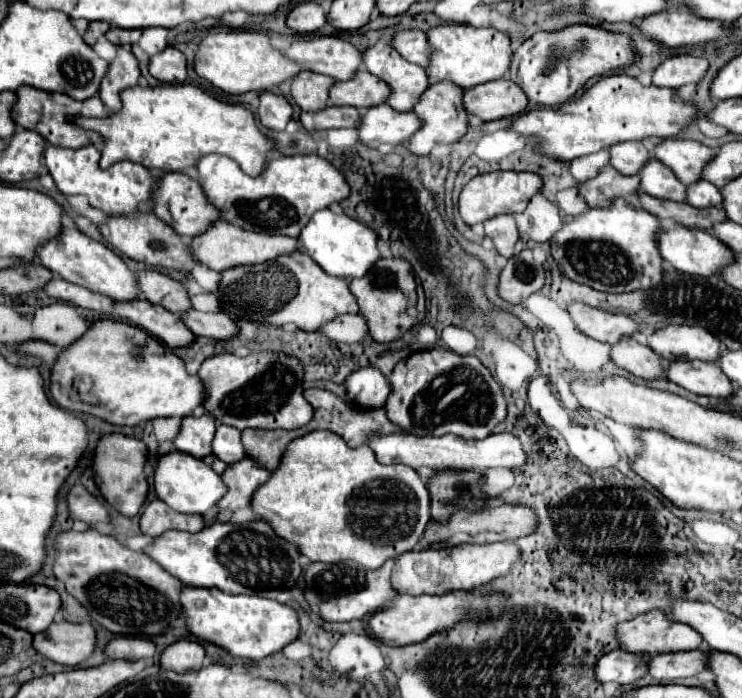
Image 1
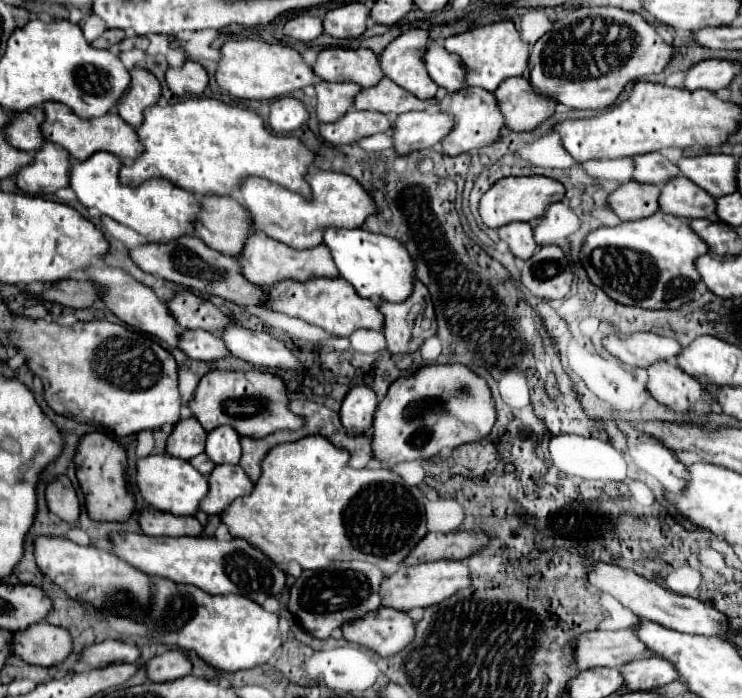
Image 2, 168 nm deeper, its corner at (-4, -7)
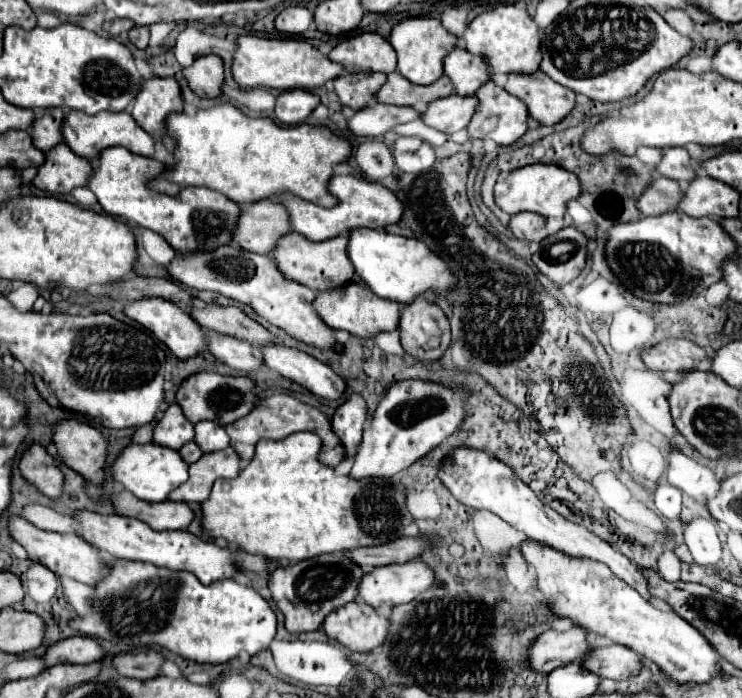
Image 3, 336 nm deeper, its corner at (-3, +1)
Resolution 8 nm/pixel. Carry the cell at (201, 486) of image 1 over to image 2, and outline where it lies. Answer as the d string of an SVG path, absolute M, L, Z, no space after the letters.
M170 454L162 456L146 456L138 460L138 488L144 496L144 500L164 512L176 514L176 516L196 516L200 510L200 502L208 494L208 478L200 474L188 460L174 458Z

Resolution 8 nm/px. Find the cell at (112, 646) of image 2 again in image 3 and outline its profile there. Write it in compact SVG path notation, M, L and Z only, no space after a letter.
M73 636L73 638L65 638L65 640L59 640L59 642L51 644L47 648L47 652L43 654L43 662L45 662L45 666L63 664L63 662L91 664L91 662L101 660L103 656L105 656L105 652L97 644L95 638Z

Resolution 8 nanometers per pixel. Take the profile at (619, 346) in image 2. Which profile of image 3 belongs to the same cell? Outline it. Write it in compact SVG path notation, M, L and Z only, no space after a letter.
M671 338L643 352L643 362L647 364L647 368L659 372L691 372L695 368L707 366L709 356L691 340Z

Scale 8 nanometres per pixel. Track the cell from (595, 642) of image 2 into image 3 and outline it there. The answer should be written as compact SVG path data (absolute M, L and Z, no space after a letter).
M579 626L565 632L545 630L531 642L527 650L529 670L549 674L553 668L579 662L579 658L585 658L585 654L591 650L585 636L587 632Z

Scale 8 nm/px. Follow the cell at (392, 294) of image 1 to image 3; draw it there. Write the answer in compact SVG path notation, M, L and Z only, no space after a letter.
M423 296L403 308L399 334L403 350L419 362L437 362L451 344L449 320Z

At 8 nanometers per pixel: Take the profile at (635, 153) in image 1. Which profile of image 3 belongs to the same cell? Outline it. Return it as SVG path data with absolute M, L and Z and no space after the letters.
M667 148L663 150L663 158L657 166L657 172L677 180L677 182L691 182L695 180L695 168L691 156L685 148Z

